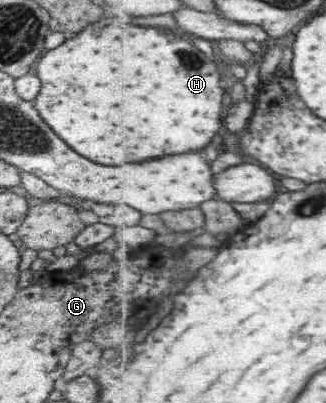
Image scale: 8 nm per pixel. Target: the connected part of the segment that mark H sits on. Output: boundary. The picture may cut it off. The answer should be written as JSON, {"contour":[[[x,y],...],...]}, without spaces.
{"contour":[[[104,19],[104,21],[96,21],[92,25],[86,25],[76,37],[66,39],[62,45],[58,45],[56,49],[46,51],[38,63],[36,63],[36,77],[40,79],[40,91],[34,99],[34,109],[38,111],[38,115],[42,117],[42,121],[60,137],[64,139],[64,143],[78,151],[82,157],[98,163],[98,165],[120,165],[120,163],[136,163],[136,161],[148,161],[154,157],[164,157],[164,155],[178,155],[178,153],[190,153],[196,149],[204,149],[212,143],[212,137],[218,135],[218,131],[222,129],[222,97],[224,97],[224,89],[220,87],[223,84],[222,77],[218,73],[218,67],[223,64],[214,57],[213,54],[202,53],[200,49],[196,49],[190,41],[182,39],[180,35],[172,35],[172,33],[162,33],[156,27],[136,27],[132,23],[120,23],[114,19]]]}

